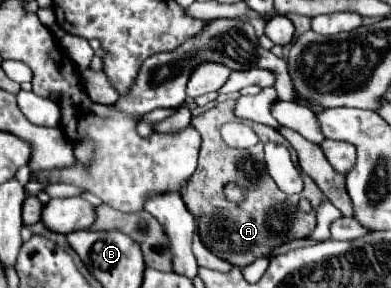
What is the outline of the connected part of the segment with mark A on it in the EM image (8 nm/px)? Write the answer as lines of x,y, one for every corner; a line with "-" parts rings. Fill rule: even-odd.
224,101
224,103
218,103
216,107
212,107
210,111
198,115
198,117
192,117
192,125
198,129
198,133
202,135
202,147
200,147
200,159
198,159
198,171
194,171
194,175
190,177
190,181
186,181
186,185
182,185
180,189
180,195
182,195
182,201
186,203
186,209
190,211
190,215
198,221
198,233
200,233
200,239
202,243
216,255
220,257
222,261
230,261
232,265
238,265
238,267
246,267
250,263
254,263
256,259
260,257
270,257
272,249
276,249
280,243
288,243
288,241
294,241
294,239
304,239
312,233
314,225
316,225
316,209
312,209
310,213
304,213
300,211
296,205
298,205
298,199
308,199
314,207
318,205
320,197
322,197
322,191
316,187
316,183
308,177
308,175
302,175
304,179
304,189
302,193
298,195
286,195
282,193
274,179
268,175
266,167
264,167
264,145
268,141
274,141
274,143
280,143
280,145
286,145
286,149
290,151
292,147
288,145
288,141
272,127
268,125
260,125
260,123
252,123
252,121
242,121
242,119
236,119
234,113
232,113
232,107
234,107
234,101
-
230,121
242,121
246,125
250,125
254,129
254,133
258,135
258,145
250,147
250,149
230,149
222,137
220,137
220,127
224,123
230,123
-
228,181
238,181
246,187
248,191
248,197
242,205
234,205
230,201
226,201
222,189

